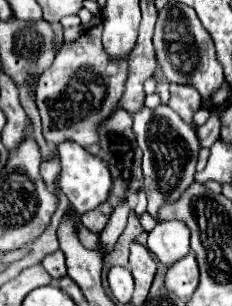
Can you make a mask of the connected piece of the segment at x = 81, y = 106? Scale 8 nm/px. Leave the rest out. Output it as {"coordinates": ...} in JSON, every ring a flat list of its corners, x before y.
{"coordinates":[[100,24,88,28,76,42,62,44,54,64,40,76,36,90,36,104,42,116,42,132,48,144,56,146,66,140,74,140,84,148,98,144,96,128,118,108,128,78,126,60,120,62,120,70,116,74,110,74,108,68,110,60,102,46]]}

